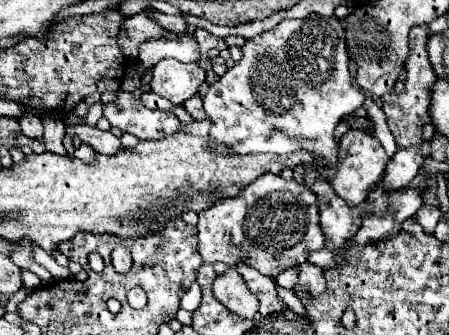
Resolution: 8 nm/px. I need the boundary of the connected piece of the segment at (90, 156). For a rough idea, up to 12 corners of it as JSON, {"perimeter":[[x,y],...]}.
{"perimeter":[[81,143],[73,153],[85,163],[93,163],[99,155],[91,145]]}

